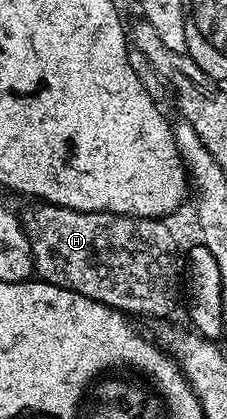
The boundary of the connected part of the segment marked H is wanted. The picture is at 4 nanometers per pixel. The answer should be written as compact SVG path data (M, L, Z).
M35 204L28 212L27 218L22 219L21 225L27 232L27 238L31 242L31 260L33 270L42 281L53 284L57 288L65 288L77 292L81 296L89 296L89 300L103 298L103 304L113 307L129 316L139 314L141 316L153 316L161 318L169 315L175 308L177 300L181 298L181 250L175 243L175 234L166 225L166 221L158 218L127 218L123 214L86 214L80 210L70 210L64 206L52 206L50 204Z

